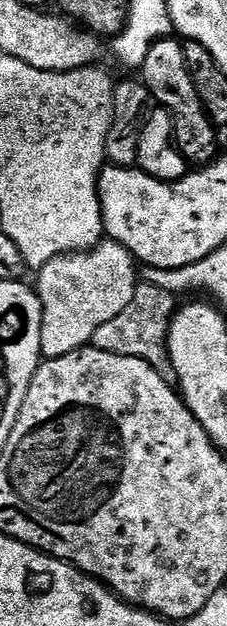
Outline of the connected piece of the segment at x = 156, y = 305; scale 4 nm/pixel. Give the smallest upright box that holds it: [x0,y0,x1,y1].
[90,282,177,380]

